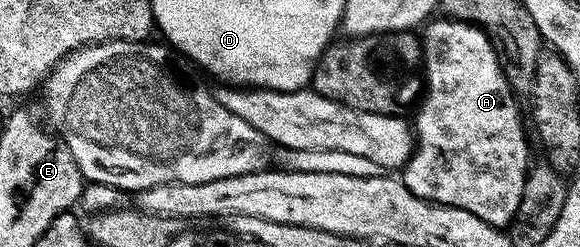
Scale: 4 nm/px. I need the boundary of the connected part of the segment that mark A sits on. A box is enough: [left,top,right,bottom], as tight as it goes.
[403,17,531,229]

